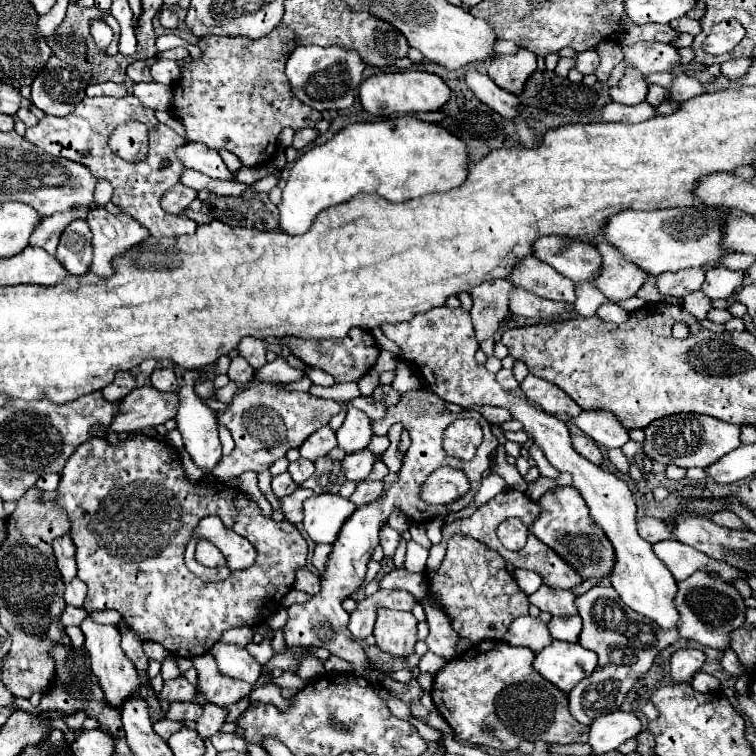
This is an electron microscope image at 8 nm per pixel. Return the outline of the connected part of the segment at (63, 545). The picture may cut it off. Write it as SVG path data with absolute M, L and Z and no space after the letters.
M69 535L57 537L53 541L53 549L55 549L55 557L57 557L57 567L63 575L65 583L71 583L77 577L77 567L75 567L75 547Z

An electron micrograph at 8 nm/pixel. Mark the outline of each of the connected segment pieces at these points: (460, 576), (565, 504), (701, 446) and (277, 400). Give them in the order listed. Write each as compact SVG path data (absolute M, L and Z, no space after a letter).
M453 535L447 541L445 559L439 571L431 575L431 583L433 591L441 599L441 605L451 617L453 629L461 637L471 639L473 643L483 639L501 641L509 623L519 615L527 615L527 595L517 587L515 579L507 573L501 555L485 547L483 543L475 541L473 537Z
M555 487L547 491L541 501L541 515L531 525L531 533L551 547L565 563L569 563L583 579L599 579L599 583L607 583L615 563L615 549L603 529L591 519L589 507L581 493L575 487Z
M679 413L673 417L663 417L653 421L649 427L645 427L645 443L643 453L657 463L675 463L679 467L709 467L723 455L731 453L741 445L741 427L719 421L715 417L707 415L695 415L695 413Z
M255 375L247 383L245 389L237 391L233 401L225 407L225 411L217 411L219 425L225 425L235 441L235 449L229 457L223 457L211 471L220 481L239 477L243 471L267 471L271 463L285 457L285 453L293 447L301 447L301 443L325 427L333 415L341 411L341 403L327 401L303 391L287 391L285 383L259 381Z

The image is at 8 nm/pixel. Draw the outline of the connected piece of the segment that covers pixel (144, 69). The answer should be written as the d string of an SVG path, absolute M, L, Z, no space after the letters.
M147 59L147 61L137 61L137 63L131 63L127 67L127 75L133 83L139 83L139 81L151 81L151 65L153 65L155 59Z

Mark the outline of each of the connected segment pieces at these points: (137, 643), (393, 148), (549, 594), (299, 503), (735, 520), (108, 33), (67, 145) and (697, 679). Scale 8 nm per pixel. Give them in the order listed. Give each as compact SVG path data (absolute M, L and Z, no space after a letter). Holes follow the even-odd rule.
M123 631L121 633L121 647L123 647L123 651L125 651L125 655L133 661L133 665L139 669L139 673L141 673L141 679L145 679L145 671L147 671L147 659L145 659L145 653L143 653L143 649L141 649L141 645L143 645L143 641L133 633L133 631Z
M415 117L353 123L295 161L283 189L283 199L277 205L279 229L287 235L301 235L323 209L345 203L359 193L389 195L391 203L401 203L427 193L449 191L461 185L465 177L465 143L439 125Z
M541 585L531 597L529 601L533 605L537 605L541 611L549 611L551 615L575 615L577 607L575 607L575 593L571 589L555 589L555 587L547 587Z
M299 487L299 489L293 491L289 497L283 497L283 499L281 499L281 509L283 509L283 515L285 515L285 519L287 519L289 523L297 525L297 523L303 521L303 501L305 501L307 497L311 497L311 495L313 495L313 491Z
M717 511L713 515L713 521L717 521L719 525L725 525L729 529L745 529L743 521L735 513L731 513L731 511Z
M91 19L89 27L91 27L91 37L93 37L97 49L99 51L107 51L109 43L113 39L113 29L105 21L101 21L101 19Z
M125 95L121 99L85 97L85 101L81 101L77 105L77 111L73 111L71 115L65 115L65 117L45 115L35 127L29 127L25 131L25 139L37 145L39 149L47 151L49 155L65 157L87 165L97 179L109 179L113 185L113 197L111 197L113 205L117 205L123 213L137 219L143 227L149 229L153 237L157 239L181 237L197 229L195 221L183 215L169 215L159 205L159 199L163 197L163 193L179 181L183 165L175 157L175 149L185 141L179 135L175 135L167 125L159 123L155 117L155 111L149 111L147 107L143 107L137 97L133 95ZM129 121L141 121L149 129L149 153L143 161L137 161L137 163L123 161L109 147L109 135L113 133L113 129Z
M705 672L697 673L692 681L692 687L700 693L716 692L720 688L720 682L717 678Z

